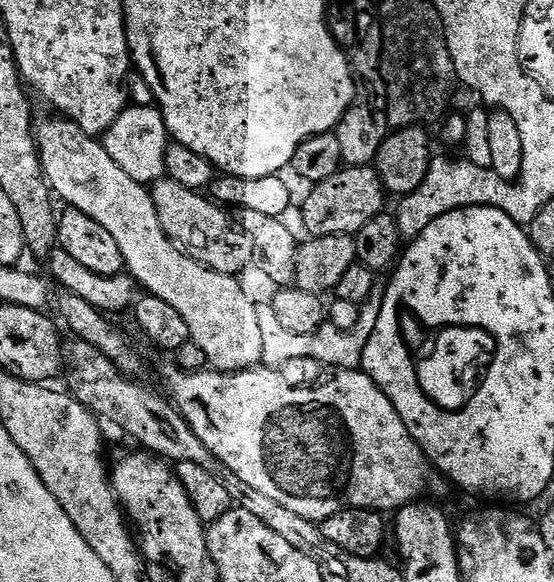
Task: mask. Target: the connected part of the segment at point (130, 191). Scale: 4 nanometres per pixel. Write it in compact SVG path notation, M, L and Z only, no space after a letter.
M57 120L61 122L45 122L36 127L35 137L37 140L37 153L41 156L41 167L45 173L45 179L49 182L49 188L53 191L58 199L65 201L66 207L83 212L87 216L91 216L91 220L95 220L95 224L103 224L103 228L107 228L107 232L111 232L111 236L119 243L119 252L123 252L123 260L125 261L125 270L130 278L138 287L141 286L146 295L158 298L171 304L171 308L175 308L175 312L179 312L179 316L183 316L189 329L189 337L195 343L199 344L199 348L203 348L203 356L207 356L209 366L218 372L236 372L238 370L252 370L262 365L261 357L263 356L263 339L259 328L259 316L257 315L257 306L255 302L245 295L243 287L237 283L238 279L232 274L220 274L211 268L207 268L203 263L195 261L191 255L186 254L184 250L179 249L176 244L163 232L163 224L159 220L159 212L155 212L155 204L153 203L152 193L144 185L136 183L123 172L123 168L119 168L114 160L104 150L102 143L96 137L87 132L83 132L83 128L79 128L73 122L68 120Z

